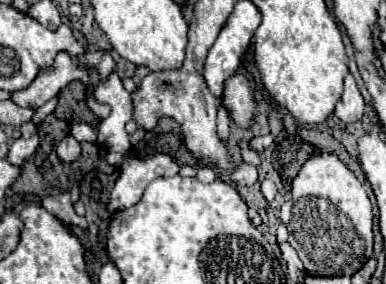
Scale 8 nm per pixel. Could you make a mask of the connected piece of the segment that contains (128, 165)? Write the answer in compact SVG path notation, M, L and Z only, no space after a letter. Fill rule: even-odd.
M154 154L144 160L128 156L120 166L120 178L110 194L107 204L110 214L134 206L154 178L176 176L178 170L178 164L168 154Z

